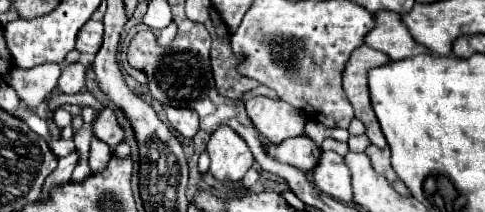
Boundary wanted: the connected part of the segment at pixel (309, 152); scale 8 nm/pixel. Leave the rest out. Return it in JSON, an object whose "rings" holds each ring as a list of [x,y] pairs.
{"rings":[[[300,135],[300,137],[292,137],[292,139],[286,139],[278,145],[262,139],[264,149],[266,153],[270,153],[272,159],[276,159],[278,163],[286,163],[286,165],[292,165],[300,171],[312,171],[314,169],[314,163],[318,161],[318,151],[320,147],[306,135]]]}

